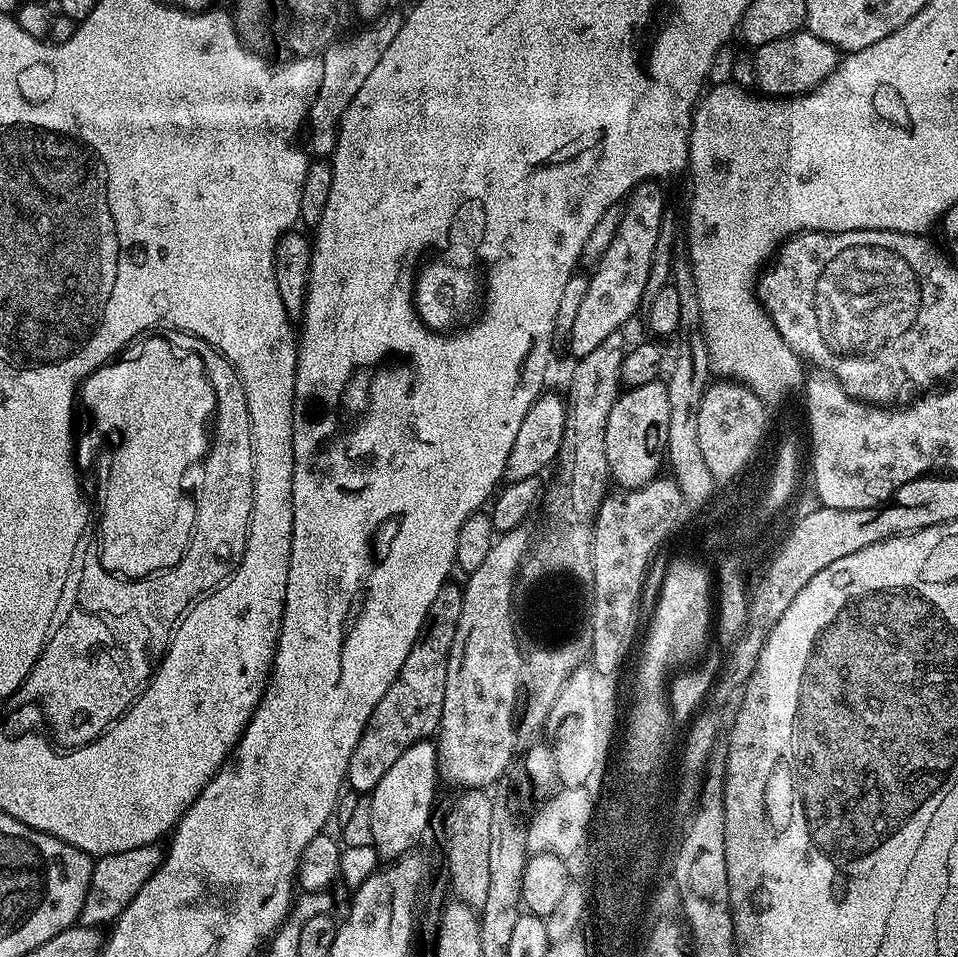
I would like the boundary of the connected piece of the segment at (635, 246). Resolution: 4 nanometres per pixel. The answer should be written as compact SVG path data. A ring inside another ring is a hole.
M645 182L636 185L627 201L628 209L623 209L614 242L610 242L610 246L595 265L596 273L591 273L586 298L582 298L582 306L578 306L578 314L570 333L573 357L585 356L590 354L590 350L602 346L602 342L606 342L610 334L625 327L623 324L639 308L641 311L642 301L649 291L648 279L652 276L652 259L656 256L660 227L664 224L664 196L656 184L659 183Z

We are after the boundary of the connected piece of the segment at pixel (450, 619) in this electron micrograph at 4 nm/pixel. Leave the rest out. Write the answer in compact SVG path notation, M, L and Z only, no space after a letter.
M449 582L442 590L438 590L438 598L434 598L434 606L430 606L428 621L424 624L420 637L414 642L410 654L406 654L406 662L402 662L398 678L394 678L390 690L382 694L382 702L374 706L374 714L370 714L366 730L350 758L346 784L349 789L353 788L354 791L360 792L356 794L371 794L378 786L378 782L382 782L386 772L394 766L394 762L398 762L398 758L402 758L402 754L410 750L410 746L414 746L419 740L427 740L437 735L442 702L446 698L446 666L450 650L454 646L454 634L458 630L458 618L462 614L463 601L464 594L459 583L456 585L455 582Z

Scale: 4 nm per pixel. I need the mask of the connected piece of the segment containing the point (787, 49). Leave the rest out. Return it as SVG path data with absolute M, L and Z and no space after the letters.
M798 30L782 39L759 45L752 62L756 68L757 85L765 95L779 98L812 91L825 81L839 65L839 51L807 30Z

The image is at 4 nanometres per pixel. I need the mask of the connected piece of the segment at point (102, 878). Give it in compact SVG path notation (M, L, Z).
M159 843L147 844L134 850L122 850L118 854L99 857L93 865L91 886L80 911L79 923L85 928L94 928L117 920L128 903L150 882L153 874L164 863L165 853L160 847Z

